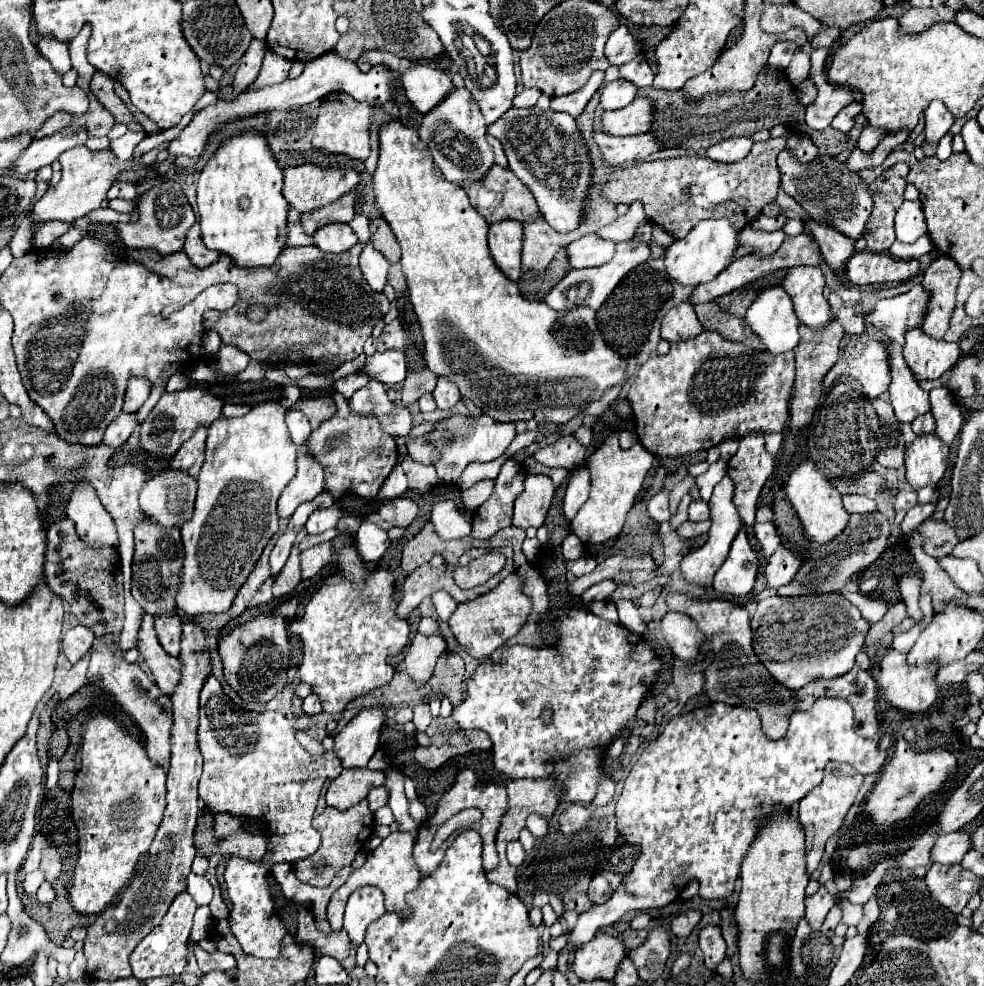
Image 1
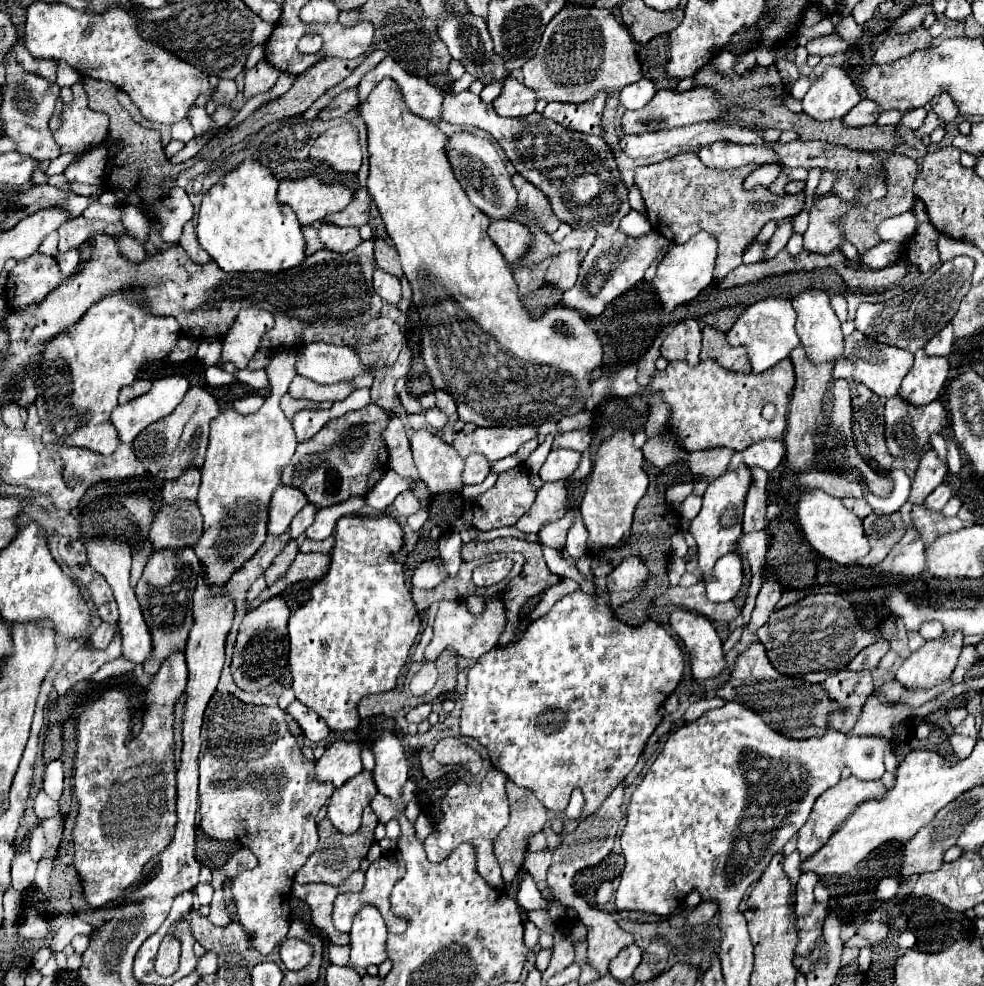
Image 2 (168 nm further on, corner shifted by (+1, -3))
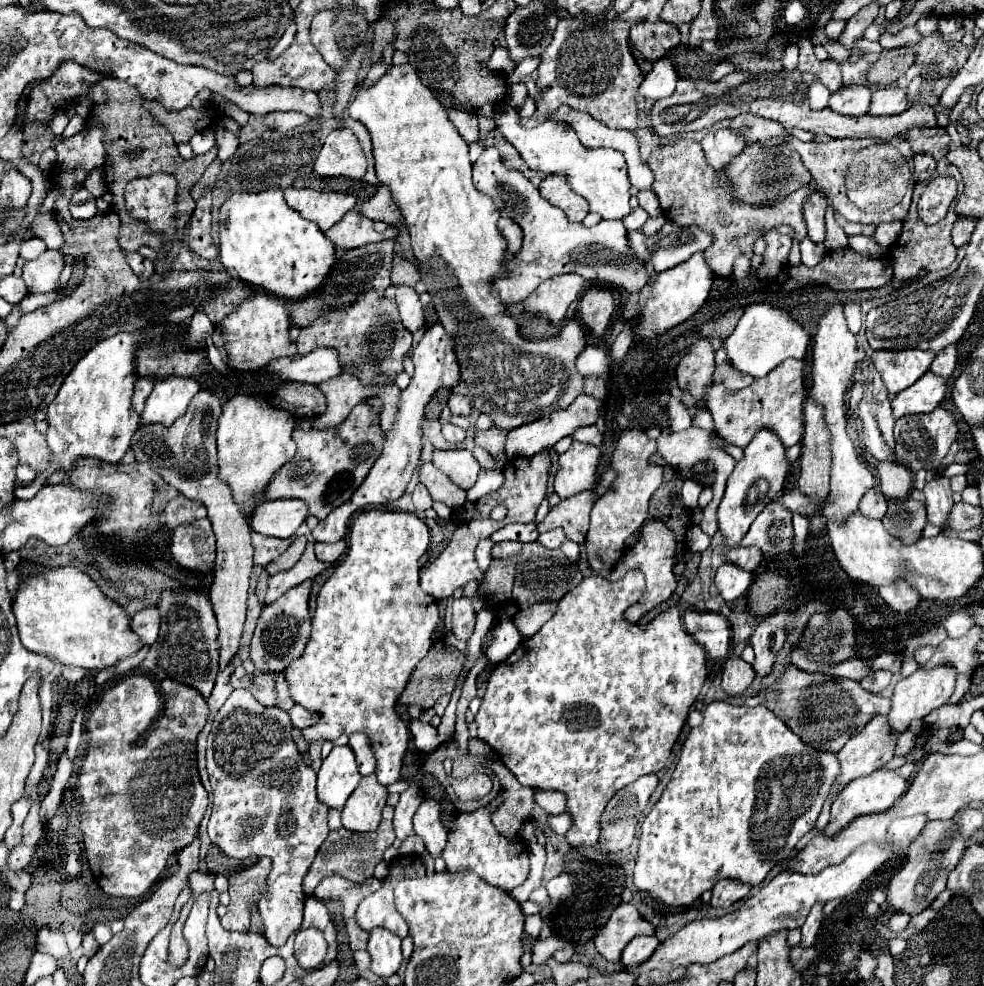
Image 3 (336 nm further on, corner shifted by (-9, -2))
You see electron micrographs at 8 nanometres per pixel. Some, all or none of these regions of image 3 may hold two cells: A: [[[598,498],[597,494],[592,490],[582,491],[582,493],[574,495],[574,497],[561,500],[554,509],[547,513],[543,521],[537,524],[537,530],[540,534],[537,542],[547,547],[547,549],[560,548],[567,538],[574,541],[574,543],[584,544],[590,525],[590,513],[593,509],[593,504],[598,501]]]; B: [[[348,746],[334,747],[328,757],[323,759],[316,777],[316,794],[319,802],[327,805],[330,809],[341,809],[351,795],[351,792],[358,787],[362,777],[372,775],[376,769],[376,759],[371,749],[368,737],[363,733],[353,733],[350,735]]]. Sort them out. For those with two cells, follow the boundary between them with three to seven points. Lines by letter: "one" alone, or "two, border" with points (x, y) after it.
A: two, border (540, 534), (558, 526), (568, 537)
B: two, border (347, 746), (352, 750), (356, 761), (356, 769), (362, 776)

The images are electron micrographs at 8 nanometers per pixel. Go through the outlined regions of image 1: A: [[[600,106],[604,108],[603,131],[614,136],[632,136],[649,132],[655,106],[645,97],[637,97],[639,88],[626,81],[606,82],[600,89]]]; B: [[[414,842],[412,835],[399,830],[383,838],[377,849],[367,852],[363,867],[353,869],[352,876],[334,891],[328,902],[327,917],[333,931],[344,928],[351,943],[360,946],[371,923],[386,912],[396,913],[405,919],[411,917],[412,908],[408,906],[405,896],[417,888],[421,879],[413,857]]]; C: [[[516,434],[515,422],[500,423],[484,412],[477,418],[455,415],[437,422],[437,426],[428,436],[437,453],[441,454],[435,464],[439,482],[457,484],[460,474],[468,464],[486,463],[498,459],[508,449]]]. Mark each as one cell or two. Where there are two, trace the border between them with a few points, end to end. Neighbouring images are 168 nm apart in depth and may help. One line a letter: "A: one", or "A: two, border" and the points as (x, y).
A: two, border (637, 98), (622, 108), (606, 110)
B: two, border (387, 911), (382, 893), (375, 886), (361, 886), (346, 901), (343, 927)
C: one

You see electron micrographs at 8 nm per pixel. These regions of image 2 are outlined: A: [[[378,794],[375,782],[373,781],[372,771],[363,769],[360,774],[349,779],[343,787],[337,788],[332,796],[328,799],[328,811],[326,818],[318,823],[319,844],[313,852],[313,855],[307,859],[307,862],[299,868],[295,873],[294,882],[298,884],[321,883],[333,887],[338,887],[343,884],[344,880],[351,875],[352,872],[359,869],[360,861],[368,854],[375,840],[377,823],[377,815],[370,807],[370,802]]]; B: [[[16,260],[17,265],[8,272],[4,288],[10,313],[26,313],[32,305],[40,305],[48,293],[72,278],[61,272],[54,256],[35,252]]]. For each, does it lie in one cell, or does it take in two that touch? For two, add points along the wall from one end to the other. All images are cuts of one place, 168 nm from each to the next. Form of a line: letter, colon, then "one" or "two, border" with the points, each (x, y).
A: two, border (369, 805), (362, 811), (360, 824), (352, 833), (343, 833), (326, 818)
B: one

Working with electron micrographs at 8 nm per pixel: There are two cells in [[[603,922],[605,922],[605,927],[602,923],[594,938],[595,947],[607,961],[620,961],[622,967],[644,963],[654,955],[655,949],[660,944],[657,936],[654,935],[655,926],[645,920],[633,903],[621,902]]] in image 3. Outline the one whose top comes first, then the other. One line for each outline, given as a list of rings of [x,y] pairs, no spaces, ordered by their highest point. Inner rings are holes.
[[[622,903],[610,913],[599,927],[594,938],[597,951],[607,961],[620,961],[625,946],[633,939],[641,935],[653,935],[655,926],[646,921],[642,913],[633,903]]]
[[[654,934],[633,937],[622,951],[620,958],[622,967],[644,963],[654,955],[659,944],[660,941],[657,940],[657,936]]]

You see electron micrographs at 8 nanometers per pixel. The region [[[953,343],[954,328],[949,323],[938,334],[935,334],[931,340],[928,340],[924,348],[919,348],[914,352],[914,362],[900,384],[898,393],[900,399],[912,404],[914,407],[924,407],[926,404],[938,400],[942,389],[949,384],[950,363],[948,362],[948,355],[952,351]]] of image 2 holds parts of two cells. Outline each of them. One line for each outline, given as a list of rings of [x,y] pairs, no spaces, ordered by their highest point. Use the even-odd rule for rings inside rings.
[[[946,324],[938,334],[935,334],[925,345],[925,353],[928,356],[945,356],[948,357],[952,351],[954,343],[954,328]]]
[[[924,348],[914,352],[914,362],[900,384],[900,399],[914,407],[924,407],[938,400],[944,387],[949,384],[950,363],[945,356],[928,356]]]

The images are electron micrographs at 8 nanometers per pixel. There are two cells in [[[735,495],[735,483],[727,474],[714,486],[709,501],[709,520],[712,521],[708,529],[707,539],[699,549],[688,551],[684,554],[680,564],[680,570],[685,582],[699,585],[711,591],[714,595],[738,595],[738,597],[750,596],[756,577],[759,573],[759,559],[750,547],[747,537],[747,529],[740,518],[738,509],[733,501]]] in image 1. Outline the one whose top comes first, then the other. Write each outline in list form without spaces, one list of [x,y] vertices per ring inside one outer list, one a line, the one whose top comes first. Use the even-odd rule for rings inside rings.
[[[726,474],[724,478],[714,486],[709,501],[709,520],[712,521],[712,525],[710,525],[710,529],[708,529],[708,537],[705,543],[699,549],[695,549],[695,551],[688,551],[682,558],[680,570],[685,578],[685,582],[689,582],[694,586],[699,585],[708,590],[711,589],[716,572],[728,558],[728,552],[730,552],[732,542],[734,542],[735,537],[737,537],[741,529],[745,528],[744,522],[740,518],[738,509],[734,504],[734,495],[735,483],[732,481],[732,478]]]
[[[747,529],[735,537],[728,558],[714,576],[711,591],[714,595],[750,596],[759,573],[759,559],[748,542]]]

